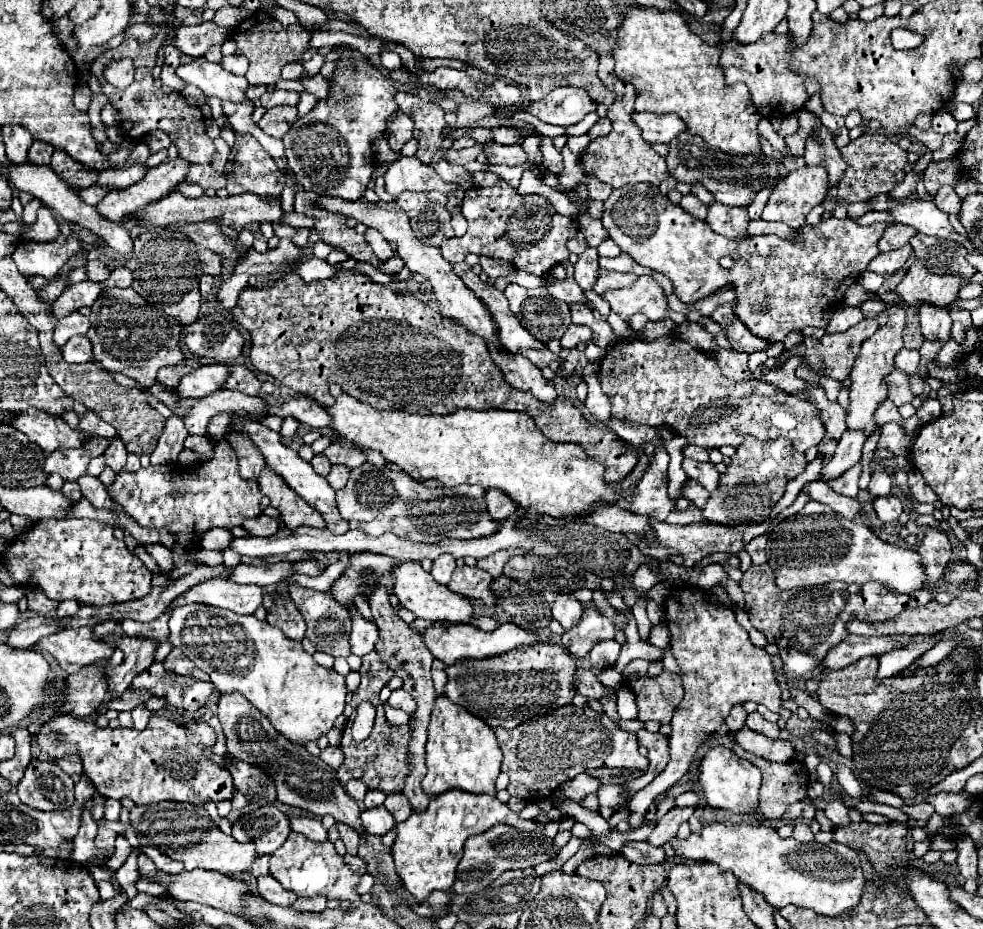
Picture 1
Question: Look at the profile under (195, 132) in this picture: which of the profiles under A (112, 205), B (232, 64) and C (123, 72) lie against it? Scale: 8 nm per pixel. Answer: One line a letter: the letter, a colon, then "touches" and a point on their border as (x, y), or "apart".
A: touches (188, 163)
B: apart
C: touches (112, 61)

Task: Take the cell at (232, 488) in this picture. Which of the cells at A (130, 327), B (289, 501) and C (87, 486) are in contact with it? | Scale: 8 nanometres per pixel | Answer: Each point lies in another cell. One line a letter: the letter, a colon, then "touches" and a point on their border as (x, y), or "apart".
A: apart
B: touches (259, 488)
C: touches (111, 498)

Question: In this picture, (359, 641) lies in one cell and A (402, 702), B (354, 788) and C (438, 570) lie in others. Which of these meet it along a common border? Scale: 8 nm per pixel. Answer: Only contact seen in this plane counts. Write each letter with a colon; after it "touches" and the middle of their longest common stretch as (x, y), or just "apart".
A: apart
B: apart
C: apart

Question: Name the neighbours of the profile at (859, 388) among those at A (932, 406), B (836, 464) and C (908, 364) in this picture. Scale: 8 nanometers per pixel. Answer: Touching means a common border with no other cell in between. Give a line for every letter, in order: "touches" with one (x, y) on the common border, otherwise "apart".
A: apart
B: touches (860, 429)
C: touches (895, 355)

